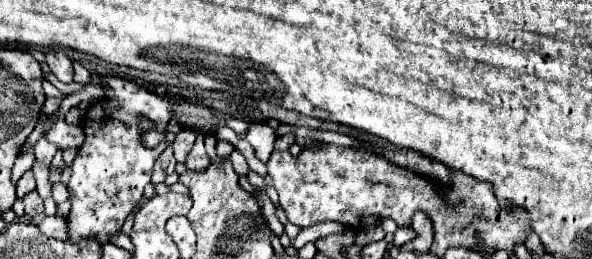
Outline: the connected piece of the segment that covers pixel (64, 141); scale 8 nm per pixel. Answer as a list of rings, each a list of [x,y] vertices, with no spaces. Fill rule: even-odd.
[[[57,116],[57,124],[51,126],[47,140],[51,140],[53,144],[57,144],[59,148],[79,148],[79,144],[83,142],[83,130],[65,124],[65,116]]]

